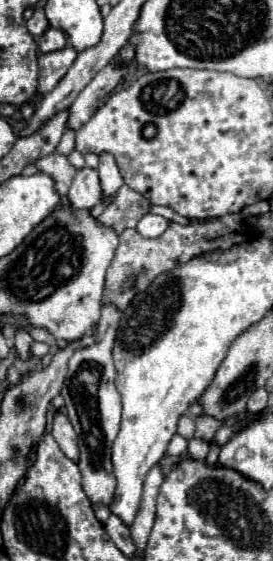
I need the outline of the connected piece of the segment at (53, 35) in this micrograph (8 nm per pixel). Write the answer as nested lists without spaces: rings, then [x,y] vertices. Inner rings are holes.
[[[49,28],[49,30],[43,34],[41,42],[39,42],[39,50],[41,50],[41,52],[53,52],[53,50],[61,50],[61,48],[65,48],[65,46],[67,46],[65,34],[63,34],[61,30],[55,30],[55,28]]]

